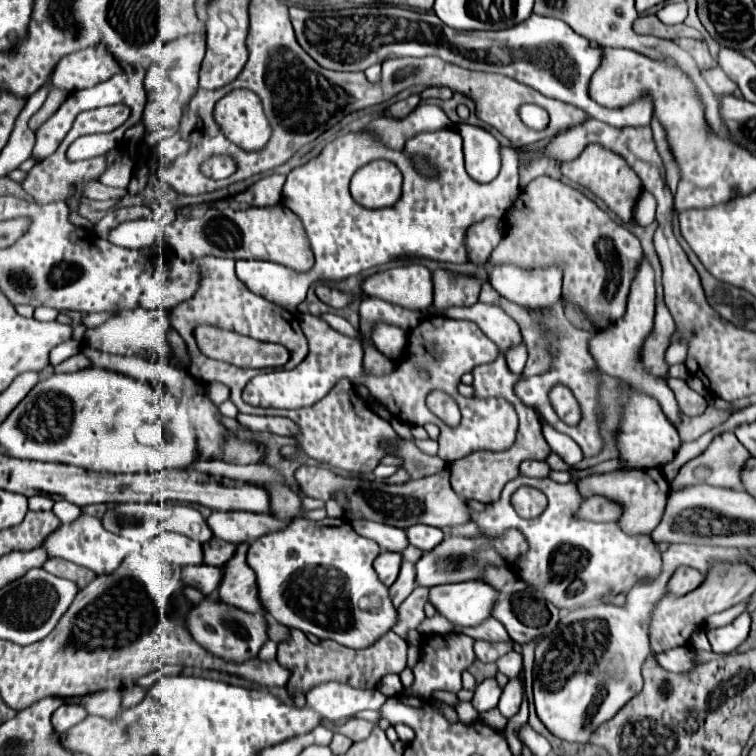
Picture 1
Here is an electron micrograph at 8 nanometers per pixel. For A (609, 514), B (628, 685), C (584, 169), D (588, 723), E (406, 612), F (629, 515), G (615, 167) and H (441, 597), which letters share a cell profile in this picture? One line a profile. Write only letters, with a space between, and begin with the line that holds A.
A
B D
C G
E
F
H

